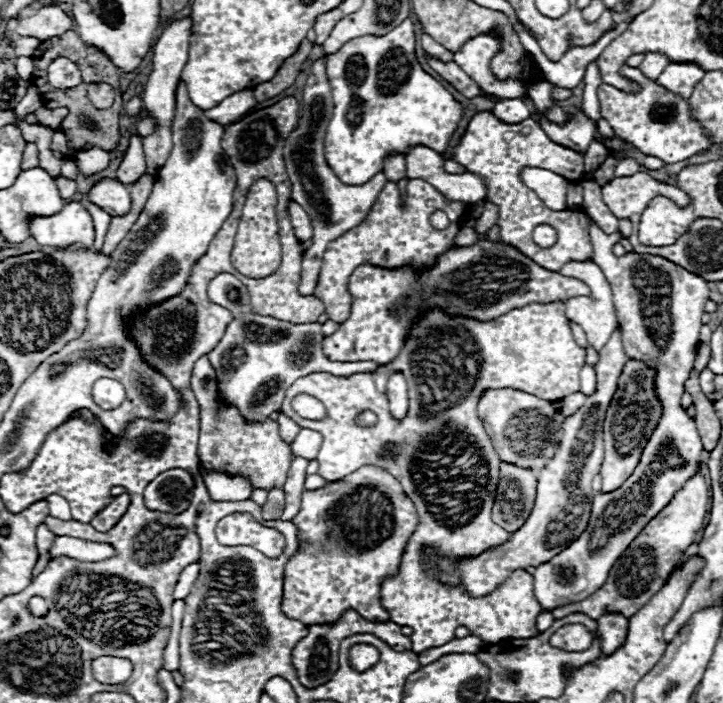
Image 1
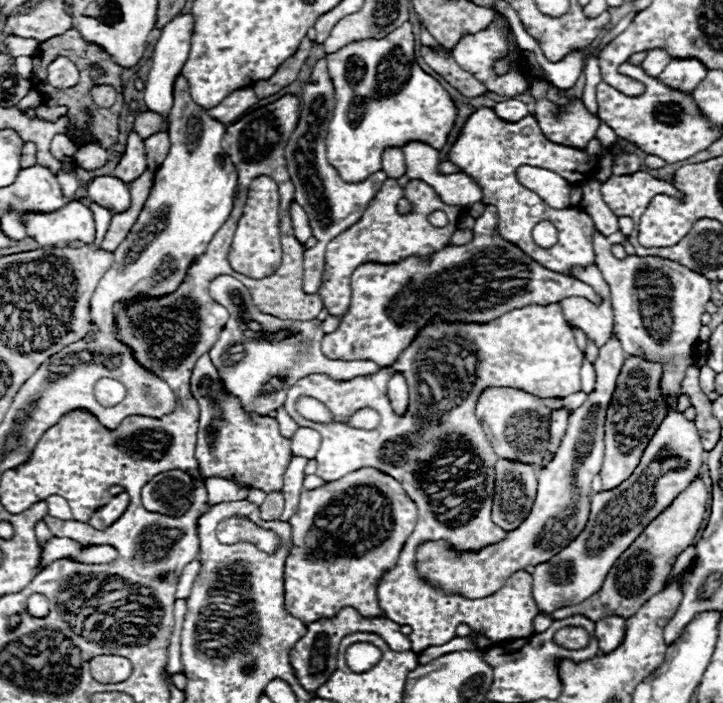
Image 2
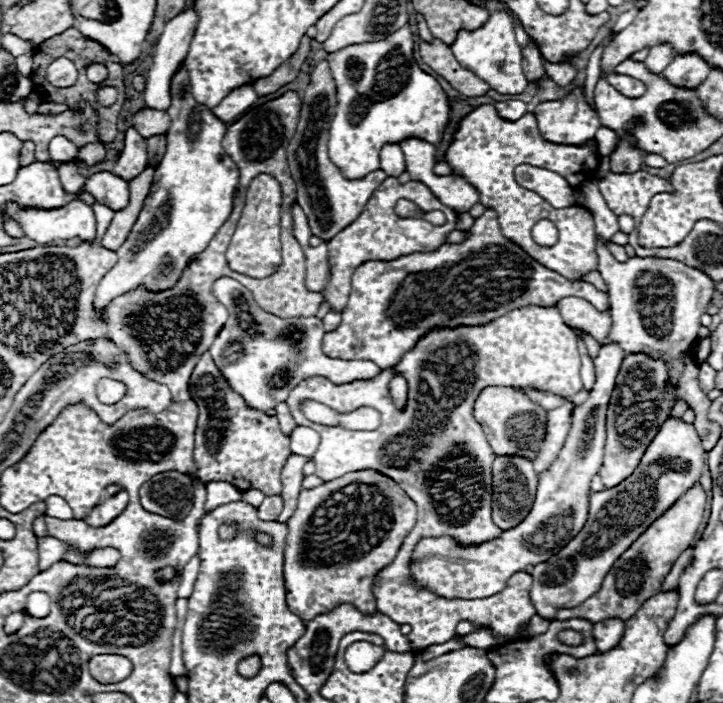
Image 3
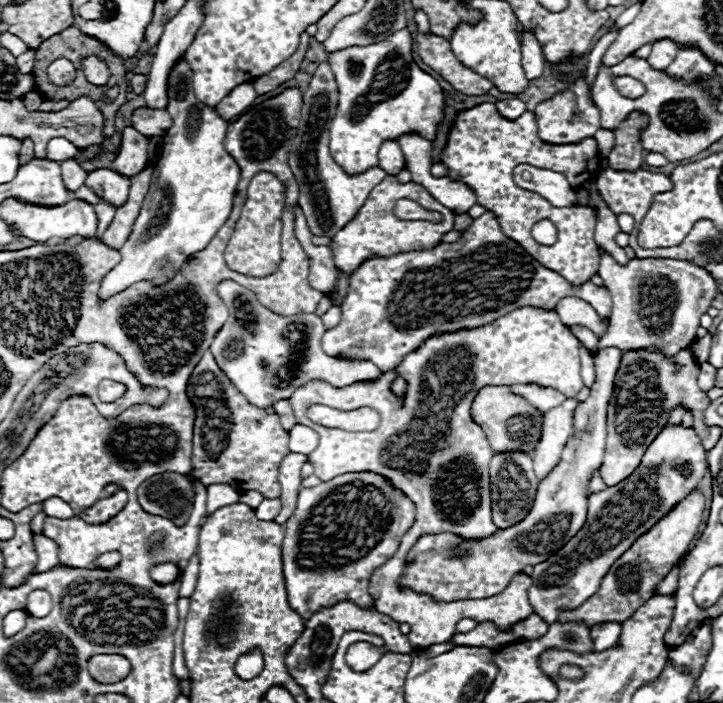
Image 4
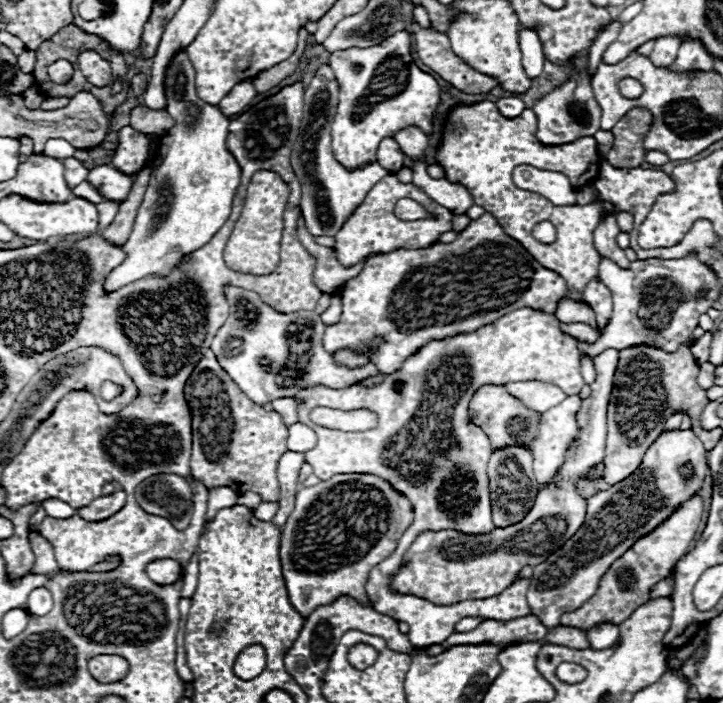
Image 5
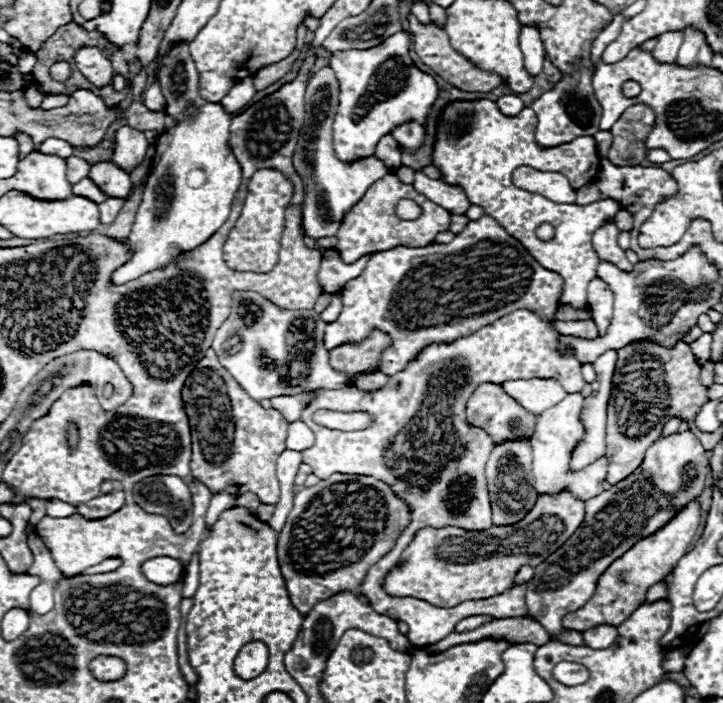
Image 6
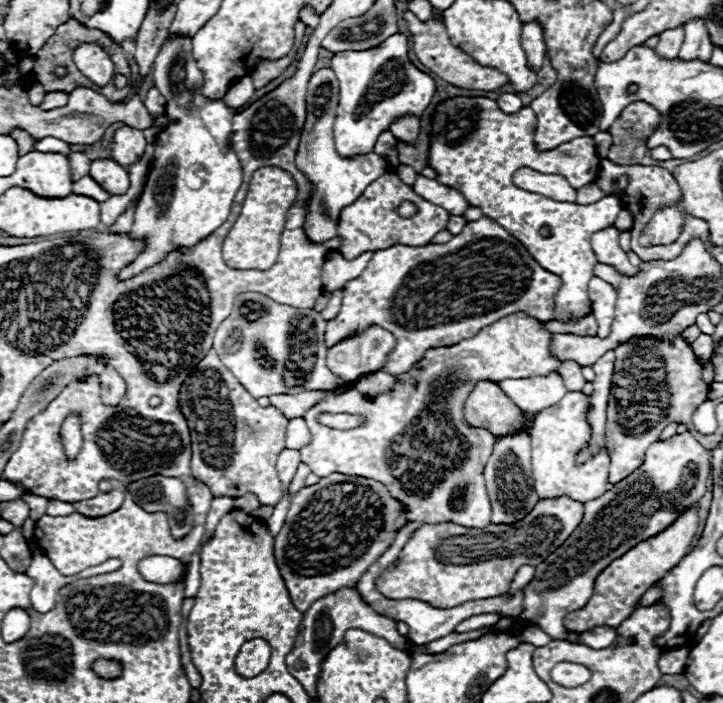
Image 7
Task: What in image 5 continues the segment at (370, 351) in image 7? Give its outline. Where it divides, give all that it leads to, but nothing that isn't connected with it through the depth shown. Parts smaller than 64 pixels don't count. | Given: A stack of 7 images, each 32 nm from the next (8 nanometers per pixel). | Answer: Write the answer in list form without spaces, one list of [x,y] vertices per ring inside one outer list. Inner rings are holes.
[[[340,350],[334,354],[334,360],[338,360],[340,364],[350,364],[350,366],[362,366],[362,364],[368,364],[370,358],[368,356],[356,356],[348,350]]]

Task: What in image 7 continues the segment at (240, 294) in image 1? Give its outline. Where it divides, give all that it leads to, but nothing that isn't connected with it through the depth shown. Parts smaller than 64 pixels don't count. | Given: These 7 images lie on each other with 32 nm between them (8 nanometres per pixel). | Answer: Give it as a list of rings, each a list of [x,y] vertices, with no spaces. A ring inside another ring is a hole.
[[[244,292],[236,296],[232,314],[218,326],[212,348],[218,352],[222,364],[238,378],[238,382],[256,400],[272,394],[300,394],[306,390],[320,390],[320,388],[330,390],[330,388],[340,388],[342,380],[328,370],[324,330],[326,330],[326,320],[322,320],[320,312],[316,310],[280,306],[258,292]]]

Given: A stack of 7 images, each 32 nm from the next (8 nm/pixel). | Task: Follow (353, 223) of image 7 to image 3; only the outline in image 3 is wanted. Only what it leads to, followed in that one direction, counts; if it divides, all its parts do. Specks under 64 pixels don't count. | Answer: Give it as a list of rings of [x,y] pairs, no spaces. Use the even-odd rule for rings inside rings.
[[[386,178],[378,186],[378,192],[374,192],[374,198],[368,200],[368,206],[362,210],[362,216],[327,243],[328,262],[330,262],[332,274],[330,274],[328,286],[320,290],[320,294],[328,302],[330,310],[342,312],[346,308],[348,296],[350,296],[350,276],[366,260],[394,260],[398,256],[406,256],[412,252],[434,252],[442,244],[446,244],[448,234],[456,230],[456,218],[458,218],[458,212],[454,208],[444,206],[422,182],[412,180],[404,186],[404,184],[398,184],[396,178]],[[400,198],[408,198],[416,202],[422,212],[442,210],[446,214],[446,224],[432,226],[430,222],[406,222],[406,218],[400,218],[394,212],[394,206]],[[342,288],[348,288],[348,290],[342,290]]]

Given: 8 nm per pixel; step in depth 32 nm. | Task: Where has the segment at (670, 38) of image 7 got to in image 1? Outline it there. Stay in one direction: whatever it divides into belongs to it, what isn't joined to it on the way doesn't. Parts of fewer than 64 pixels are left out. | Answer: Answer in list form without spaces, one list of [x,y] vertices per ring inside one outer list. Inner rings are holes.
[[[652,54],[652,56],[644,56],[644,60],[642,60],[642,64],[640,64],[638,68],[640,68],[640,72],[642,72],[646,78],[658,80],[658,76],[662,74],[662,68],[666,68],[666,64],[668,64],[666,56],[662,56],[662,54]]]

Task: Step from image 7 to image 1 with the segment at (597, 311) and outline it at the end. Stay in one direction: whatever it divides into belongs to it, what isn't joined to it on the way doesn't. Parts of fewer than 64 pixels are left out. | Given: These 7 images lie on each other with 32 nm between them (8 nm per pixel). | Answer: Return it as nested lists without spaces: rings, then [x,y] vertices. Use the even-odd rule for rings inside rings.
[[[484,202],[482,206],[484,206],[484,212],[482,212],[482,216],[476,220],[476,226],[474,226],[476,232],[480,232],[480,234],[488,232],[488,230],[498,222],[498,206],[492,204],[492,202]],[[480,240],[474,246],[444,252],[436,268],[420,278],[416,278],[410,268],[384,270],[370,264],[358,266],[348,278],[348,292],[352,298],[352,312],[348,320],[340,324],[340,330],[324,338],[324,354],[332,362],[372,360],[376,364],[388,364],[400,352],[414,316],[424,306],[440,306],[450,314],[474,316],[476,320],[494,320],[532,302],[546,304],[572,296],[586,296],[590,288],[578,278],[558,276],[534,264],[504,242],[494,244]]]

